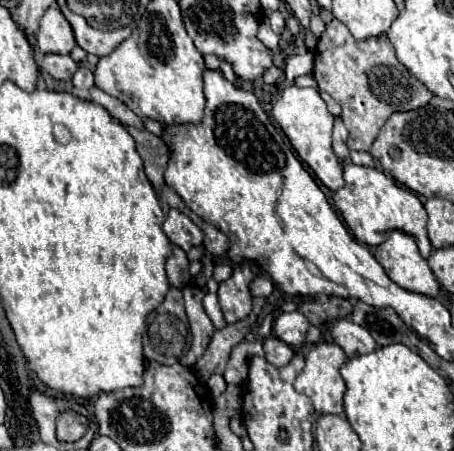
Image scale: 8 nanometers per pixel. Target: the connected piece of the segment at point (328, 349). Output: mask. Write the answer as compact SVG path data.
M318 342L312 346L312 350L306 356L306 366L300 372L300 376L294 382L294 388L302 394L306 394L316 412L318 414L334 414L334 416L342 416L344 414L344 392L346 392L346 384L340 376L340 366L346 362L344 350L340 346L336 346L334 342Z

